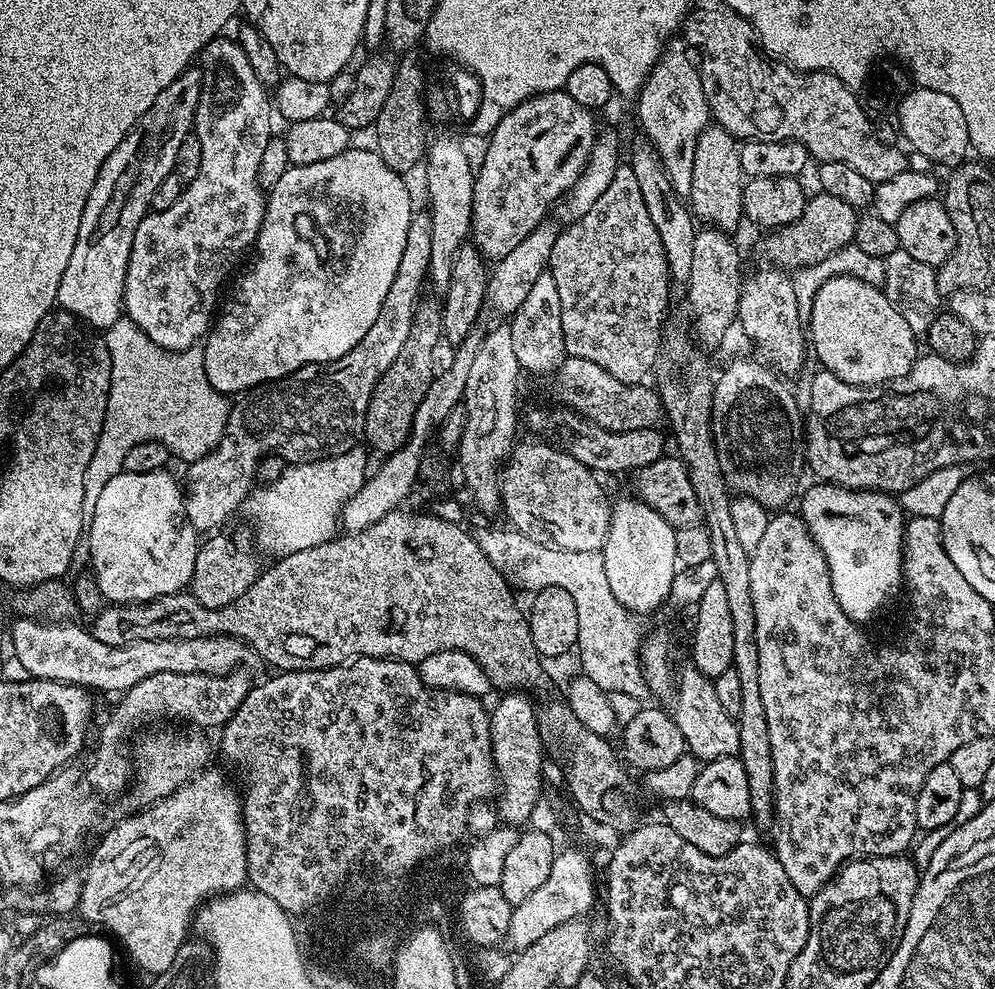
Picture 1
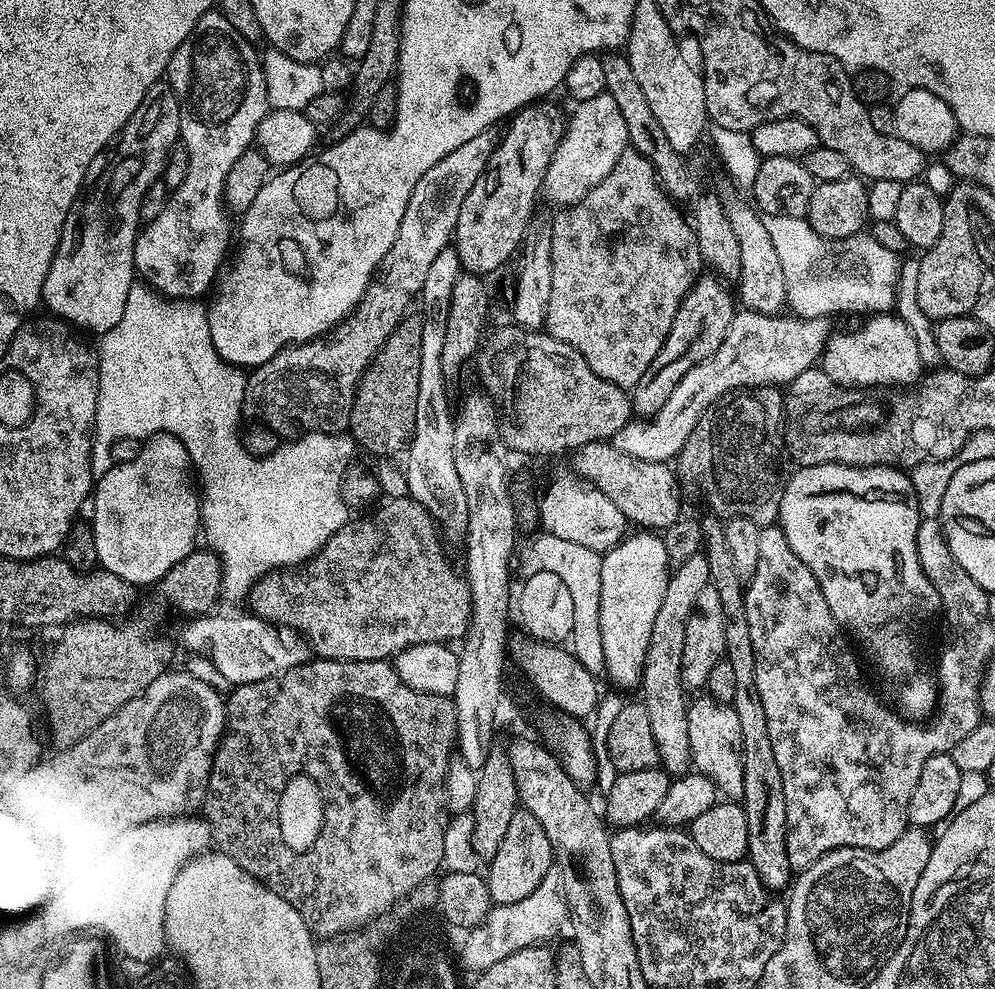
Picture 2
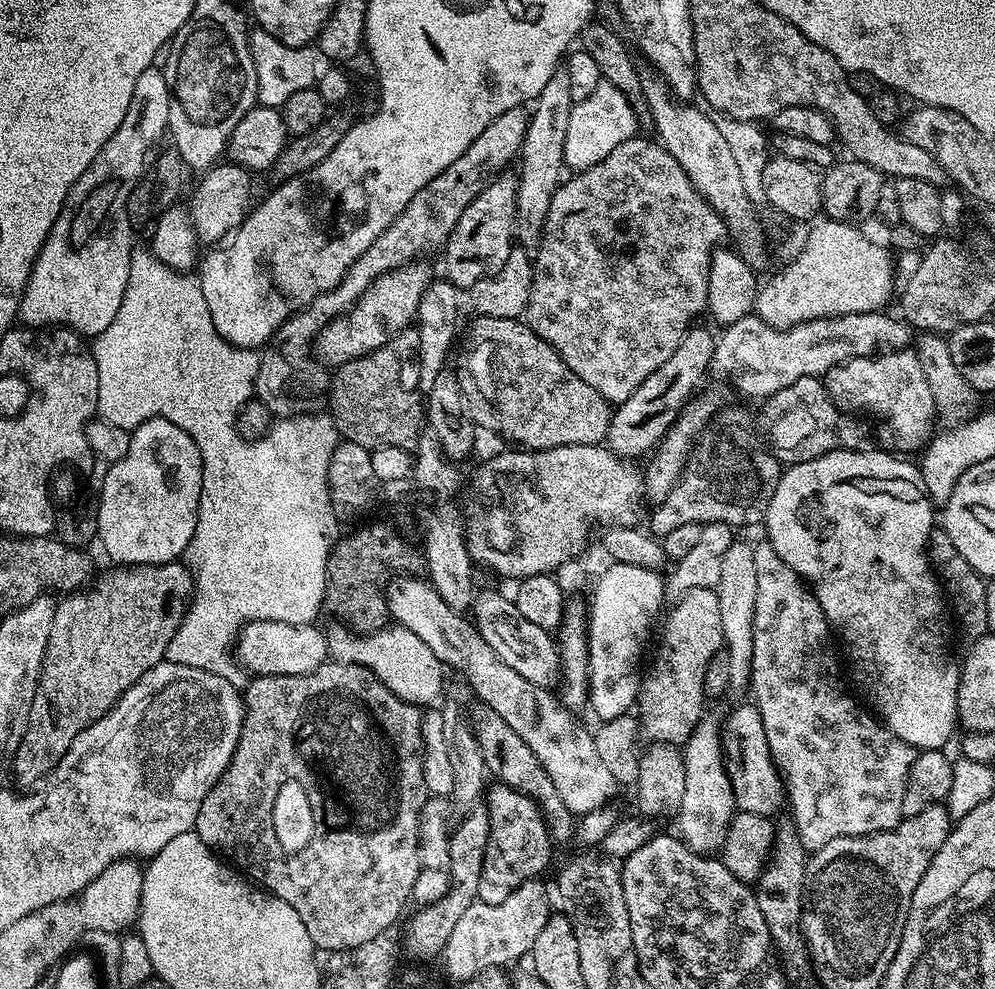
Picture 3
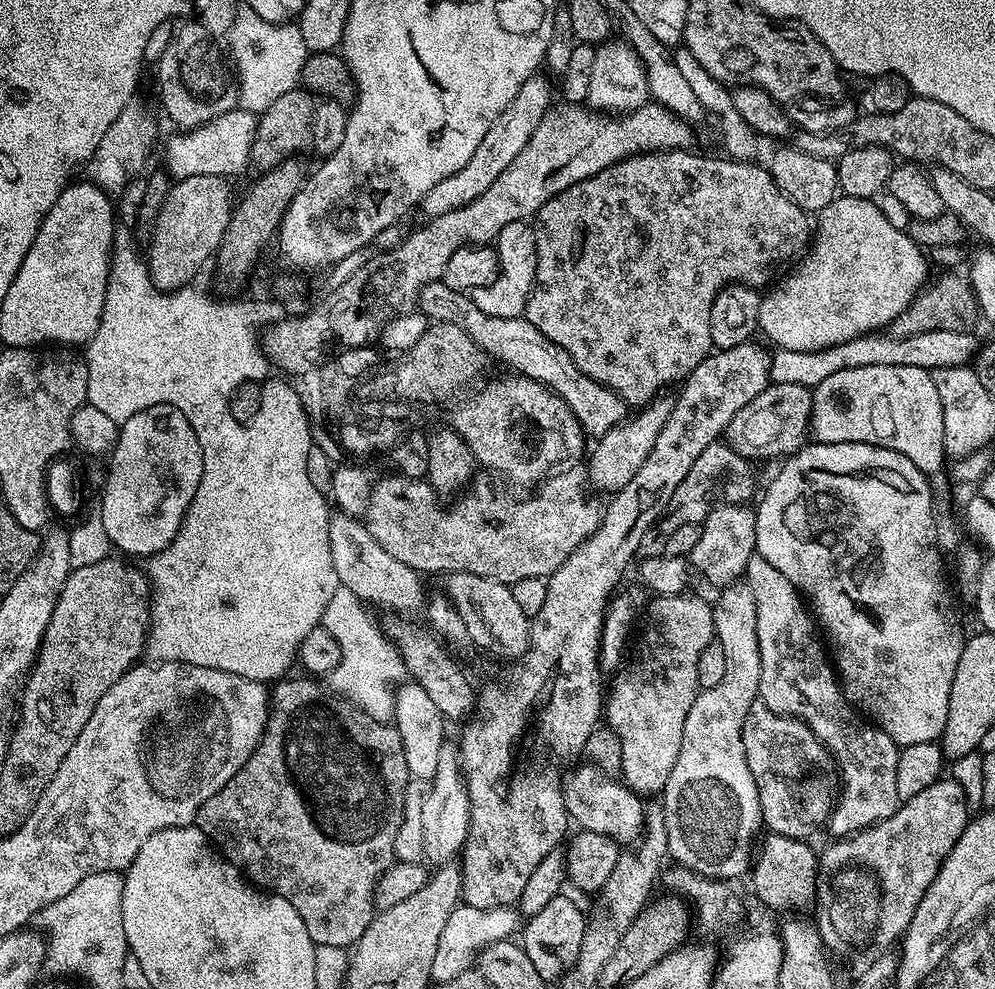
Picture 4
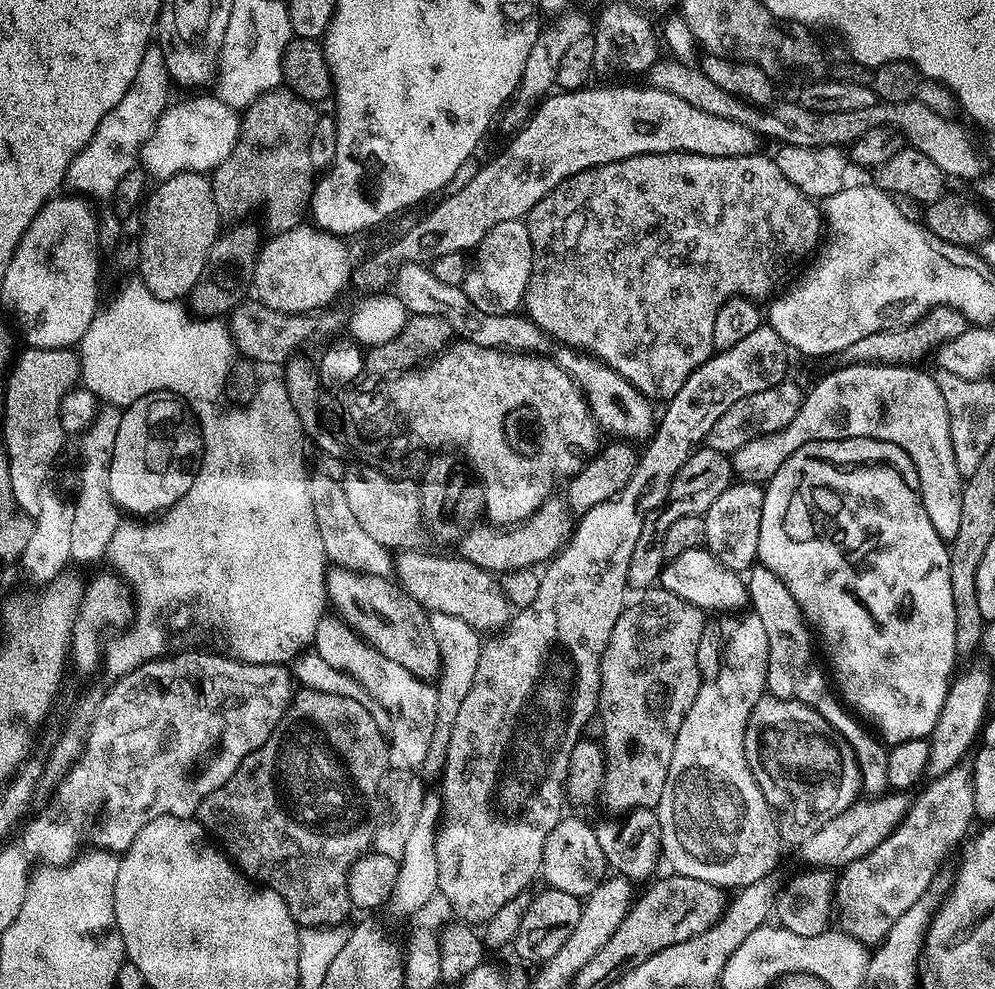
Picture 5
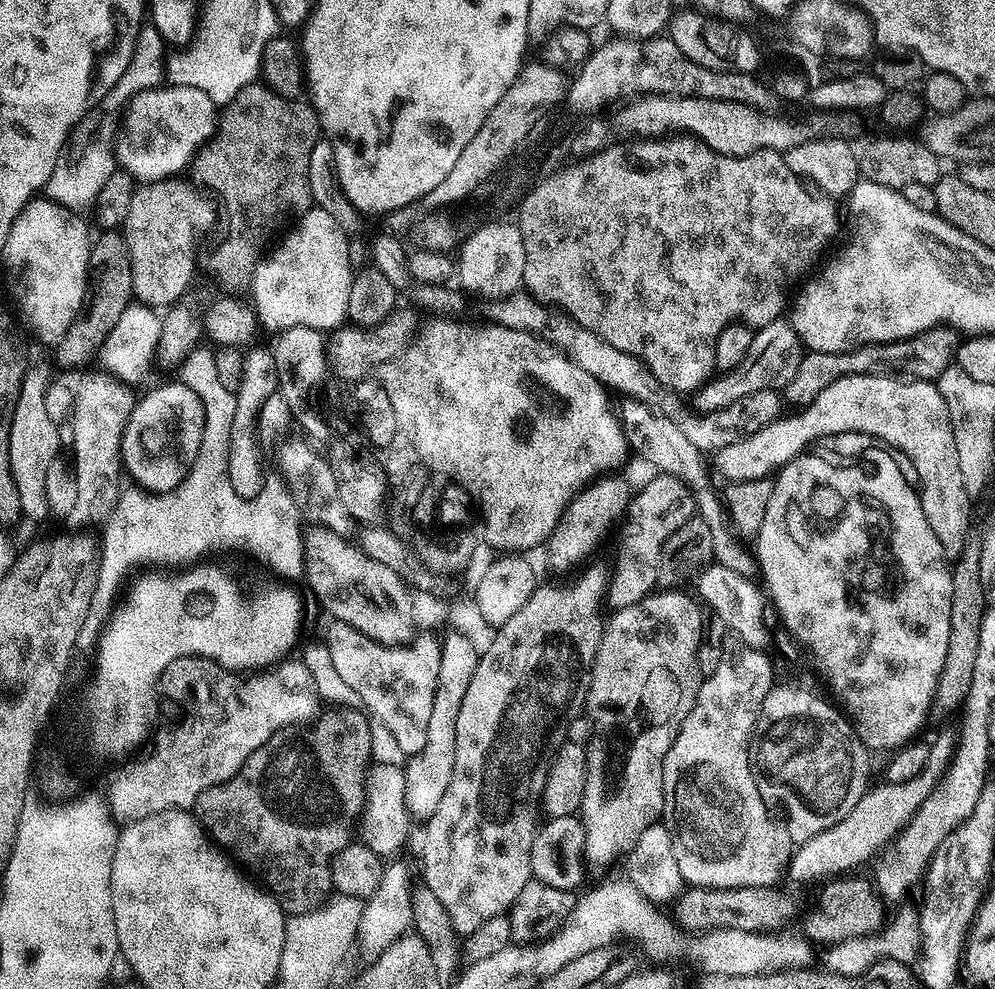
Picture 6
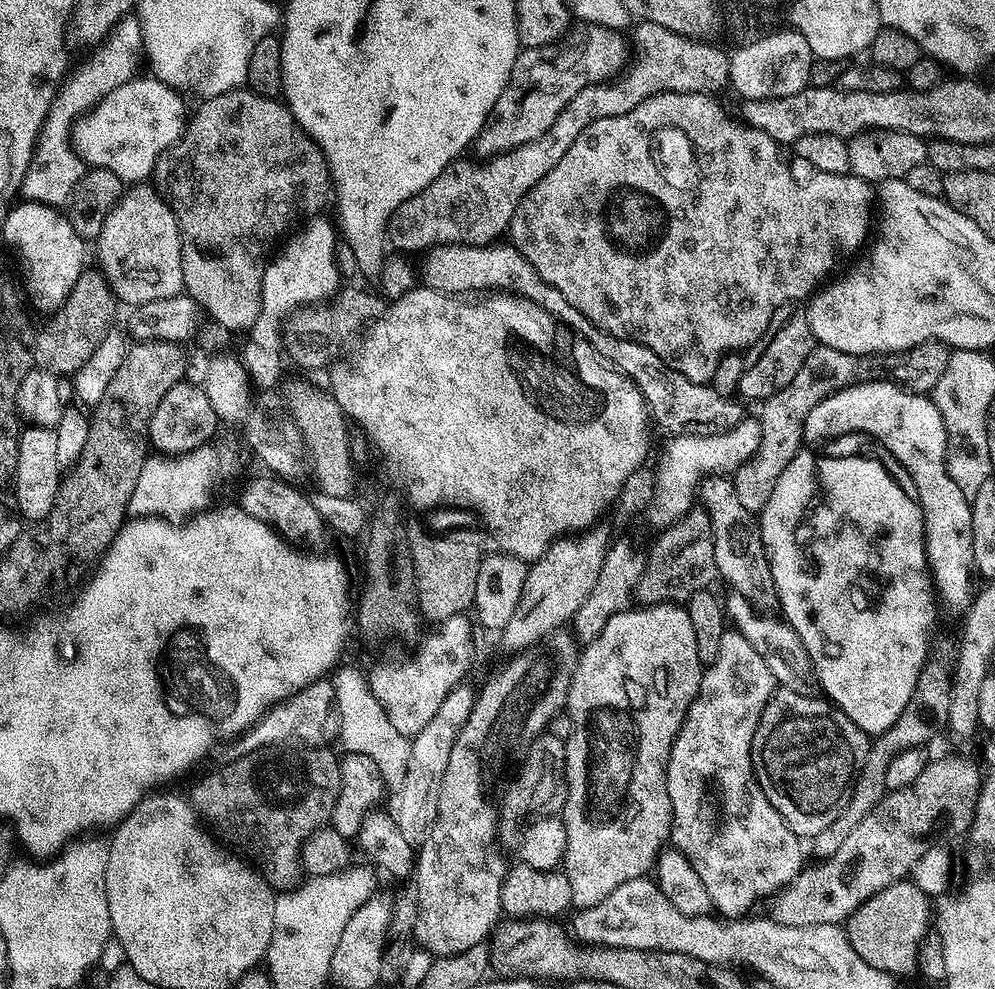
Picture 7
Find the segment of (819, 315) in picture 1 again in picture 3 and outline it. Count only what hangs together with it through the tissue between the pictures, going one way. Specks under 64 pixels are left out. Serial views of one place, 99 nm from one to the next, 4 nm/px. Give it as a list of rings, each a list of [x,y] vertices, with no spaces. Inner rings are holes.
[[[893,350],[847,360],[831,368],[823,382],[837,408],[848,414],[873,412],[880,419],[880,436],[893,453],[919,453],[933,435],[932,419],[938,416],[936,403],[915,351]]]

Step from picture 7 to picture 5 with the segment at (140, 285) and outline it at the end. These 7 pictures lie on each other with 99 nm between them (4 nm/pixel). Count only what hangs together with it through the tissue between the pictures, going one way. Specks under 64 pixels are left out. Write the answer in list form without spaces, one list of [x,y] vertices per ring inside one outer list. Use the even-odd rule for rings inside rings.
[[[179,172],[168,180],[159,181],[147,193],[142,205],[144,220],[142,231],[138,237],[139,263],[138,272],[141,272],[142,283],[154,294],[163,300],[183,301],[198,282],[200,275],[208,267],[208,255],[212,244],[216,241],[220,228],[221,209],[216,207],[216,199],[212,193],[211,179],[202,172]]]

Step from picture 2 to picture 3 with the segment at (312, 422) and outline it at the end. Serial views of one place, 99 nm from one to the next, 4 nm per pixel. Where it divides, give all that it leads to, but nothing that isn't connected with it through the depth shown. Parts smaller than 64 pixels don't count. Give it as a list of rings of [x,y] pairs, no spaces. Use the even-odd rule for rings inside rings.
[[[519,107],[514,110],[506,110],[506,114],[498,114],[498,118],[494,118],[494,122],[490,122],[490,126],[486,126],[486,130],[482,130],[482,134],[478,134],[478,138],[474,138],[474,142],[466,150],[466,154],[462,154],[462,158],[450,162],[450,166],[446,166],[446,170],[442,170],[442,174],[438,174],[438,178],[434,178],[426,186],[422,186],[422,190],[418,190],[418,194],[414,194],[414,198],[410,198],[410,202],[404,207],[402,214],[398,214],[396,221],[349,266],[348,273],[340,280],[338,286],[334,286],[329,292],[323,292],[321,296],[314,298],[314,302],[306,305],[302,311],[293,312],[286,322],[282,322],[280,329],[272,335],[272,339],[263,349],[258,378],[254,385],[255,399],[265,403],[271,410],[273,417],[319,413],[325,407],[325,396],[330,388],[330,376],[329,373],[324,373],[327,372],[325,365],[314,362],[313,341],[315,341],[316,336],[329,322],[351,312],[352,307],[359,302],[360,295],[382,274],[392,272],[403,264],[411,264],[417,258],[423,257],[420,256],[423,252],[428,252],[431,248],[439,249],[447,242],[458,218],[462,218],[462,210],[466,210],[466,206],[470,206],[470,202],[474,202],[474,198],[478,198],[478,194],[488,185],[493,176],[505,171],[509,167],[508,163],[511,160],[513,163],[519,157],[520,148],[526,138],[529,119],[529,113],[524,111],[523,107]]]

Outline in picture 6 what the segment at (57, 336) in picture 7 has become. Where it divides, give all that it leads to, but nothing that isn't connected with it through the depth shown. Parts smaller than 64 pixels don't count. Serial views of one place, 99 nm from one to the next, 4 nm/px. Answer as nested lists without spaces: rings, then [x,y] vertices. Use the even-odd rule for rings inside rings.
[[[107,229],[99,234],[100,236],[95,237],[91,250],[89,304],[84,314],[77,317],[63,339],[54,346],[56,362],[66,370],[80,368],[97,357],[114,323],[118,322],[118,318],[131,305],[133,299],[133,271],[130,270],[128,247],[125,245],[123,233],[117,229]]]

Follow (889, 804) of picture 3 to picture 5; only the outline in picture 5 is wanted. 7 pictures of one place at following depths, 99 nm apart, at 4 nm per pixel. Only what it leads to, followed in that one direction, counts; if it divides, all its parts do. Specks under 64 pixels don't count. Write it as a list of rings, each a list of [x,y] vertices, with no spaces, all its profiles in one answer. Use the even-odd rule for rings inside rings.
[[[763,566],[753,567],[746,583],[751,611],[758,618],[762,618],[762,626],[766,630],[766,646],[768,647],[767,691],[783,700],[797,700],[803,704],[808,704],[814,710],[818,710],[818,714],[822,714],[828,720],[833,721],[839,732],[848,737],[848,745],[856,752],[856,759],[860,761],[863,787],[865,789],[873,788],[871,791],[876,794],[883,793],[886,788],[886,781],[881,753],[878,754],[872,749],[871,738],[855,724],[857,721],[851,715],[849,715],[850,717],[844,716],[845,709],[839,703],[836,705],[828,697],[829,677],[827,680],[824,677],[823,670],[812,661],[814,633],[808,627],[808,622],[805,620],[800,607],[794,602],[794,596],[790,594],[790,590],[786,590],[786,584],[782,582],[782,578],[778,578],[778,574],[774,574],[769,568]]]

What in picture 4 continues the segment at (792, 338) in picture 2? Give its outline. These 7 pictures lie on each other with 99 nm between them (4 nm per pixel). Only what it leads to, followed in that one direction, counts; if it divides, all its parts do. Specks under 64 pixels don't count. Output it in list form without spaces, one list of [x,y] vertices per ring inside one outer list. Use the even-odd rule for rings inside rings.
[[[880,330],[865,332],[863,336],[850,338],[848,342],[818,348],[813,352],[776,348],[771,353],[771,383],[794,382],[794,386],[806,386],[810,390],[815,390],[823,380],[830,378],[830,374],[838,374],[838,370],[858,366],[918,366],[929,370],[946,366],[964,366],[978,351],[978,340],[972,337],[971,331],[926,330],[904,334],[904,337],[884,335],[888,334]]]

